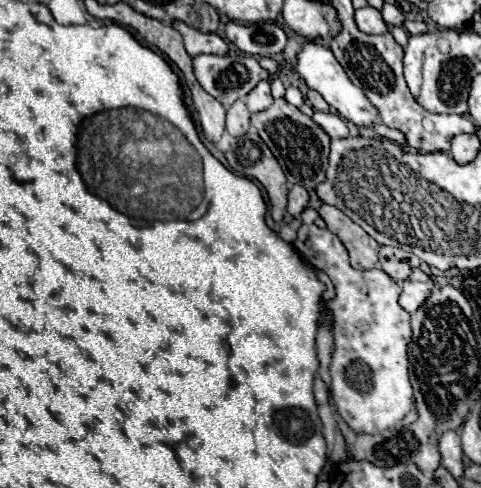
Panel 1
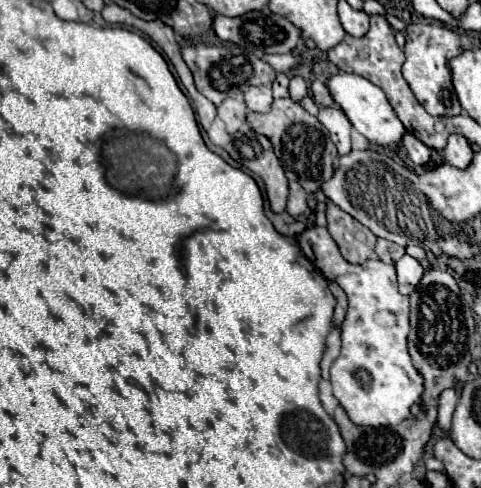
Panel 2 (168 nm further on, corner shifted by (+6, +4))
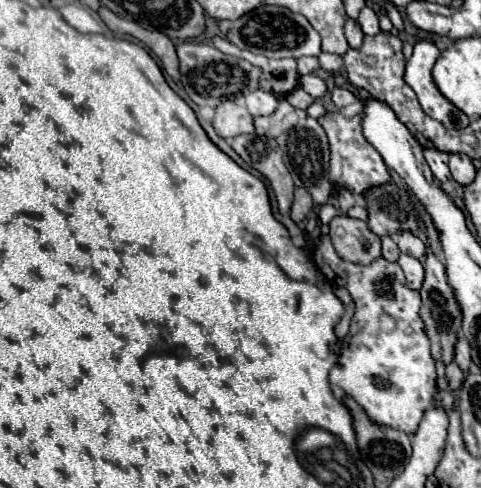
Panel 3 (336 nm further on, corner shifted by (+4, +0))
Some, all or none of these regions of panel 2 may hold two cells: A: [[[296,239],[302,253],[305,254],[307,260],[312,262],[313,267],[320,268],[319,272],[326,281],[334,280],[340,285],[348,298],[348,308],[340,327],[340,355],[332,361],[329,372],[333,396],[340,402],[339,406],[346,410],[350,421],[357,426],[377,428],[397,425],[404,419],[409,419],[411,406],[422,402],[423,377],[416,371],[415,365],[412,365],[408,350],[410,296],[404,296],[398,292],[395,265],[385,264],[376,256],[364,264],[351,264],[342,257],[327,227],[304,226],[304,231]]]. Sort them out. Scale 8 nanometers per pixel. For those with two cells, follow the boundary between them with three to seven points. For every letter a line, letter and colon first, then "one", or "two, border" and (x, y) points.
A: one

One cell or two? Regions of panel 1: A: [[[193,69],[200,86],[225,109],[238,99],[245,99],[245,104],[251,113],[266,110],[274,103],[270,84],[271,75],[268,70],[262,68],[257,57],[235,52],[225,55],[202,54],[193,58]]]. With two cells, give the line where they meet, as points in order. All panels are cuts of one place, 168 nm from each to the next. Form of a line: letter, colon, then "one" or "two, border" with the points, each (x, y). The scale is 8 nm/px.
A: two, border (269, 81), (262, 79), (245, 98)

